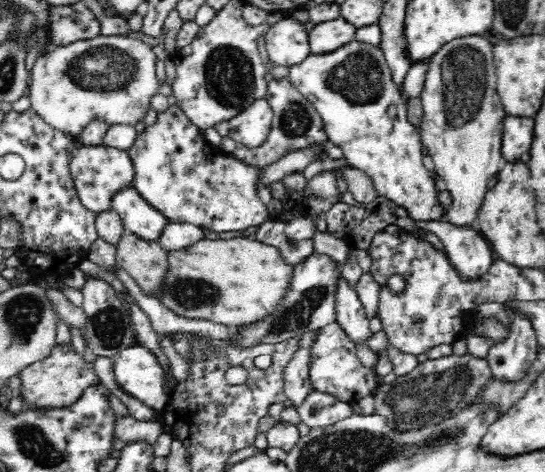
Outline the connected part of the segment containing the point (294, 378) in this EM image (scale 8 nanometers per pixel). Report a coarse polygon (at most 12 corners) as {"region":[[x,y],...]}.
{"region":[[312,332],[285,371],[286,399],[299,409],[313,390],[308,374]]}

